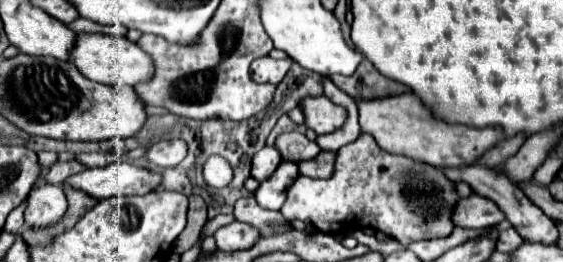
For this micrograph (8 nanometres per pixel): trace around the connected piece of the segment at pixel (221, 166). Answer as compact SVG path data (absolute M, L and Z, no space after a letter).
M211 155L203 163L203 181L207 187L213 189L223 189L233 181L233 169L229 161L221 155Z

